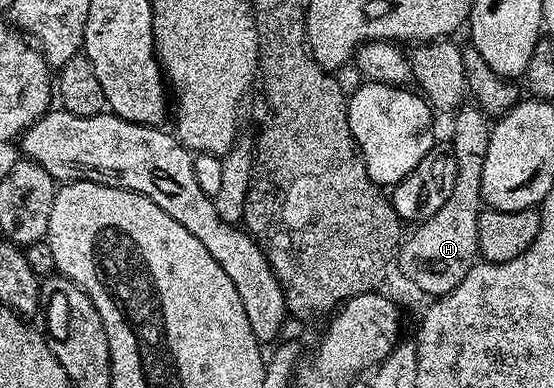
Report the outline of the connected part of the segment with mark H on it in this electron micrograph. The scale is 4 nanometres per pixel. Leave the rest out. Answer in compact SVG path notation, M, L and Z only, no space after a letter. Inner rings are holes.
M464 104L455 111L452 120L450 149L456 161L454 192L450 192L450 200L446 200L434 216L419 223L413 229L416 231L403 239L398 250L401 272L431 296L443 296L458 288L458 284L466 280L466 272L477 265L480 248L478 220L482 213L482 168L486 165L486 152L490 148L490 118L479 106Z

